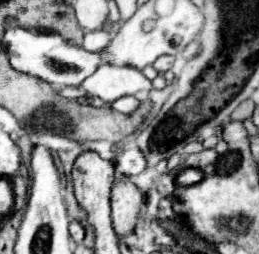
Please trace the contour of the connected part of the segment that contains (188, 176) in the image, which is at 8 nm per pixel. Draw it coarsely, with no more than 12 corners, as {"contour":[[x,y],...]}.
{"contour":[[182,168],[176,174],[178,186],[192,186],[204,180],[198,168]]}

